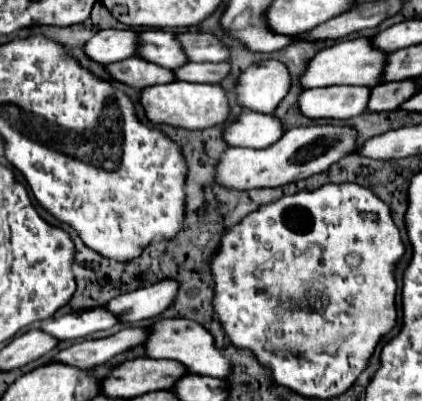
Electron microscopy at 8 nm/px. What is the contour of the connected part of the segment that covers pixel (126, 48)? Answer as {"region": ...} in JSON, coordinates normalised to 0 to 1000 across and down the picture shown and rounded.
{"region":[[[239,75],[201,110],[201,135],[239,160],[282,155],[329,135],[329,100],[329,75]]]}

